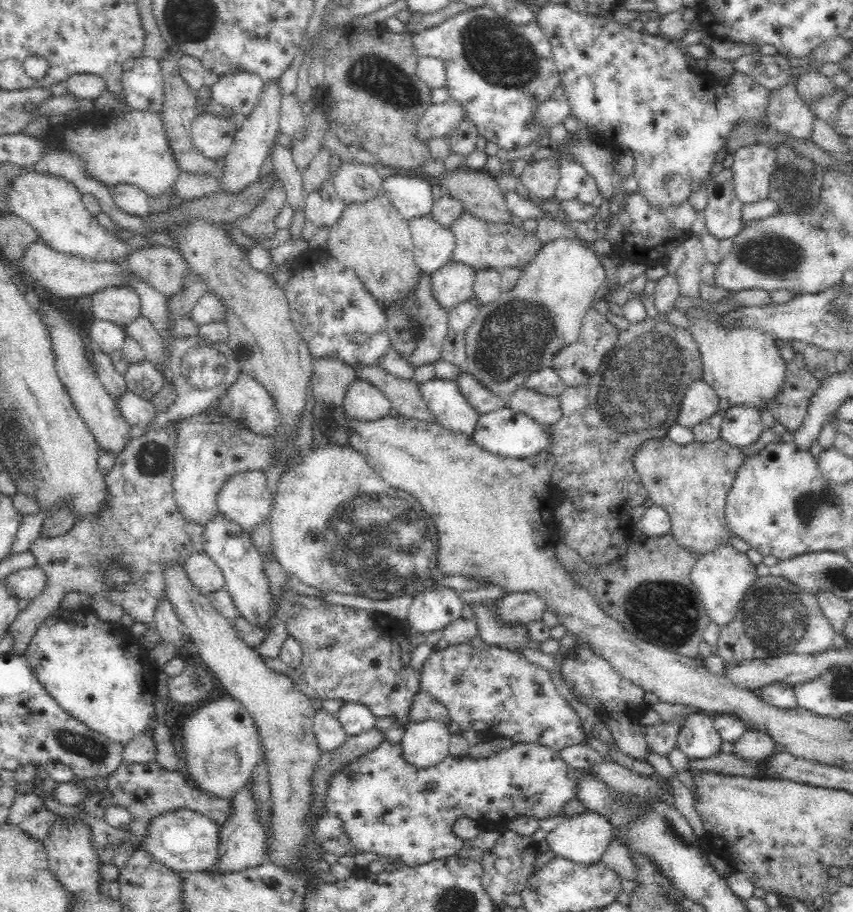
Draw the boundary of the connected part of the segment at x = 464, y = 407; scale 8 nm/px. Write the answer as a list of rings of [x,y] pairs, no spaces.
[[[435,377],[419,384],[419,390],[438,425],[471,436],[479,414],[460,393],[456,382]]]

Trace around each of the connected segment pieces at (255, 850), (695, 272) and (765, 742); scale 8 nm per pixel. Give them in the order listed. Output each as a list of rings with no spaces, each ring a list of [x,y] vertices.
[[[251,782],[240,788],[230,803],[232,803],[232,816],[219,828],[217,861],[214,868],[208,871],[212,875],[223,876],[229,873],[243,872],[246,868],[255,868],[268,862],[264,855],[267,835],[255,813],[255,802],[251,797]]]
[[[692,235],[684,242],[686,257],[681,262],[673,277],[679,284],[679,295],[684,298],[700,297],[700,268],[706,262],[705,251],[703,250],[699,237]]]
[[[748,728],[741,738],[734,742],[732,753],[746,760],[761,761],[772,755],[777,743],[766,733]]]

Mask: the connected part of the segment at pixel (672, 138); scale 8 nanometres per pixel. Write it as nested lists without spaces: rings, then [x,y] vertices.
[[[550,1],[538,10],[535,21],[551,42],[552,58],[556,63],[564,94],[571,105],[571,116],[584,123],[592,134],[582,137],[578,134],[567,135],[562,142],[555,145],[554,149],[561,162],[560,181],[554,196],[557,200],[572,200],[594,206],[600,206],[604,201],[594,177],[588,175],[580,162],[576,162],[566,153],[568,144],[576,140],[628,148],[636,162],[634,176],[638,181],[637,192],[651,204],[651,208],[668,210],[680,206],[694,190],[705,188],[709,184],[717,154],[738,124],[746,122],[753,126],[768,126],[766,112],[770,89],[758,84],[743,72],[732,72],[726,83],[719,82],[706,73],[695,74],[688,69],[685,50],[680,43],[662,38],[658,34],[646,33],[644,30],[631,30],[630,27],[614,21],[612,14],[590,15]]]

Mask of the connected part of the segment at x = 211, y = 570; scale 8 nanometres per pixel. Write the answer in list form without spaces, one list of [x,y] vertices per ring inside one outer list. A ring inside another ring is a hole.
[[[193,552],[185,560],[185,569],[194,588],[204,595],[221,590],[225,579],[220,567],[205,553]]]

